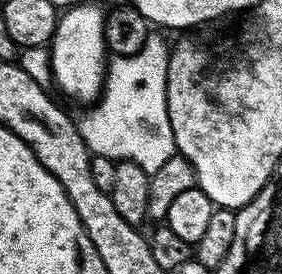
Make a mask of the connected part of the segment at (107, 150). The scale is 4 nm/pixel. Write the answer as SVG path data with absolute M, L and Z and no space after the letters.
M151 34L144 50L131 56L114 56L106 65L102 95L85 109L86 117L77 121L84 142L95 156L115 162L136 162L140 170L155 172L176 154L172 122L168 122L166 79L171 45L162 34Z

